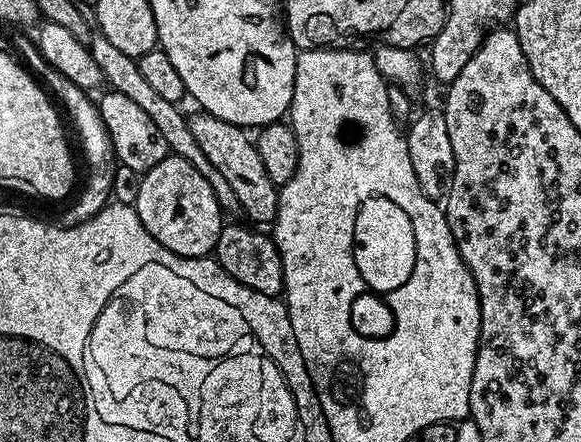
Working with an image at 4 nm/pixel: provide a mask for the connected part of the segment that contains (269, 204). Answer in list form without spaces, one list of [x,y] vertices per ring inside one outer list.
[[[198,112],[199,114],[191,114],[187,119],[187,127],[189,132],[193,132],[193,140],[197,140],[197,144],[201,148],[201,152],[205,152],[205,156],[209,156],[209,161],[221,172],[222,178],[226,179],[226,183],[233,188],[233,193],[239,201],[239,209],[243,214],[247,213],[252,218],[250,221],[255,224],[263,224],[259,222],[274,223],[275,213],[279,207],[279,187],[273,184],[273,180],[269,180],[269,176],[265,172],[265,164],[261,164],[261,156],[256,148],[252,135],[244,127],[237,124],[229,124],[229,120],[221,120],[217,116],[206,112]]]

